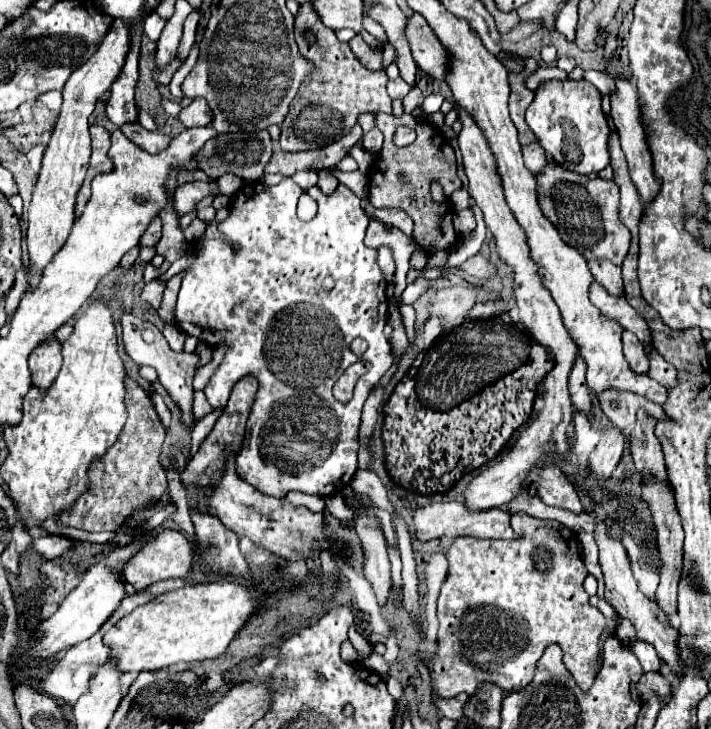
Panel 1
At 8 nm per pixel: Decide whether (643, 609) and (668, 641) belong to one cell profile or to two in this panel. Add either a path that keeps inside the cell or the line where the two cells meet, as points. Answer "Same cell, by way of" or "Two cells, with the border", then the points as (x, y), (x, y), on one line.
Same cell, by way of (654, 624)

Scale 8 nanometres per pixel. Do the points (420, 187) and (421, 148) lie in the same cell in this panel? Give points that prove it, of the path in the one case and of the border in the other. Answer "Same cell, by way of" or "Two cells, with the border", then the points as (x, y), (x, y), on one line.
Same cell, by way of (425, 168)

